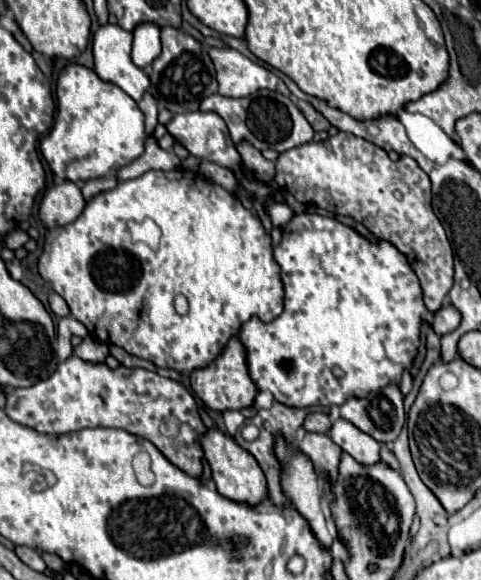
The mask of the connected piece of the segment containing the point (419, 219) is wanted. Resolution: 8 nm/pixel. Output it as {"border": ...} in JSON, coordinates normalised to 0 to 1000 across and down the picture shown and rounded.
{"border":[[[707,226],[703,233],[682,236],[678,243],[665,243],[665,247],[644,243],[624,253],[582,264],[582,271],[574,274],[574,316],[582,326],[611,336],[611,343],[620,350],[653,353],[653,357],[674,360],[694,371],[715,371],[715,374],[723,371],[723,374],[740,378],[744,384],[753,384],[778,409],[802,412],[815,422],[823,422],[848,443],[861,471],[873,481],[886,529],[898,540],[919,529],[919,522],[944,488],[944,440],[940,440],[931,409],[923,402],[923,391],[915,388],[915,381],[898,360],[894,309],[857,271],[832,267],[832,274],[815,281],[798,257],[782,253],[778,247],[769,247],[753,236]]]}

